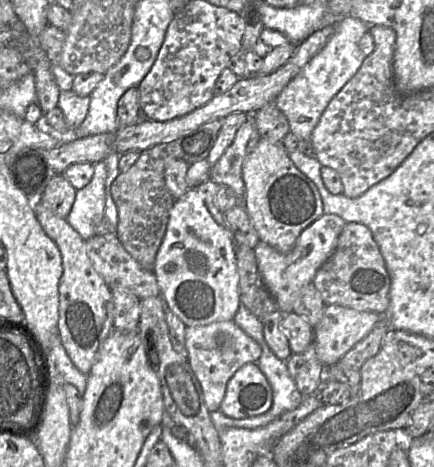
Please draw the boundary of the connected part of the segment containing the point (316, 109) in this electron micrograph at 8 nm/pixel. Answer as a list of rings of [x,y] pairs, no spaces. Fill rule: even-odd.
[[[346,16],[334,25],[334,32],[325,46],[291,79],[275,98],[276,107],[286,116],[289,132],[299,139],[311,140],[311,135],[331,99],[355,75],[366,57],[359,46],[361,37],[369,31],[368,24]]]

